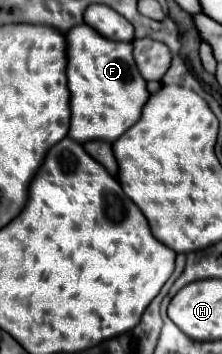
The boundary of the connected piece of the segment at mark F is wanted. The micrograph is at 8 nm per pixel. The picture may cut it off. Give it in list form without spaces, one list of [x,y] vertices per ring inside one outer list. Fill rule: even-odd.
[[[80,24],[66,34],[68,40],[68,88],[70,88],[70,132],[68,138],[84,144],[90,140],[116,142],[130,126],[140,120],[150,94],[132,58],[130,42],[112,42]]]

